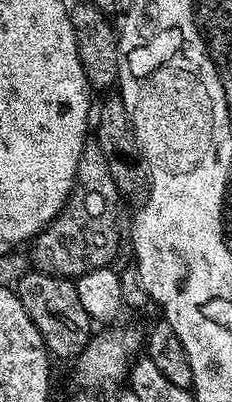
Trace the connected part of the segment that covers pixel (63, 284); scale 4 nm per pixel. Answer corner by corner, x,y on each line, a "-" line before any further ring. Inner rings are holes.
29,271
22,277
22,286
17,286
16,292
20,303
24,303
24,311
28,311
28,315
32,319
32,323
36,323
36,331
40,331
40,335
46,344
46,350
50,353
51,358
62,361
73,362
81,355
92,336
90,329
90,313
86,310
86,305
82,302
82,297
78,294
78,289
73,280
68,277
58,277
54,273
44,273
41,271

